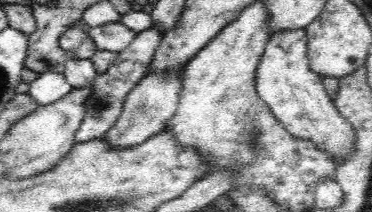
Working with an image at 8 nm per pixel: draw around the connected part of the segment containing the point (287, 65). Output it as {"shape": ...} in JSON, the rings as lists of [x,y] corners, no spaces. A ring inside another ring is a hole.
{"shape":[[[306,29],[279,30],[270,36],[257,66],[257,94],[267,103],[287,132],[298,140],[310,140],[339,166],[345,156],[353,156],[355,152],[355,129],[335,107],[335,101],[323,85],[323,78],[311,70],[307,45]]]}

